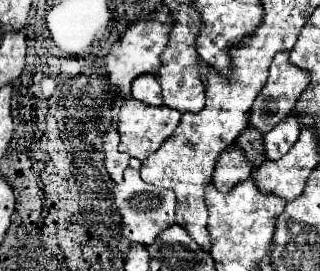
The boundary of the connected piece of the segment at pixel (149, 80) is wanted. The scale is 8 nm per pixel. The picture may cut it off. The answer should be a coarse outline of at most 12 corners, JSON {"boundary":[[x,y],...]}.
{"boundary":[[153,74],[131,84],[131,96],[161,106],[161,86]]}

